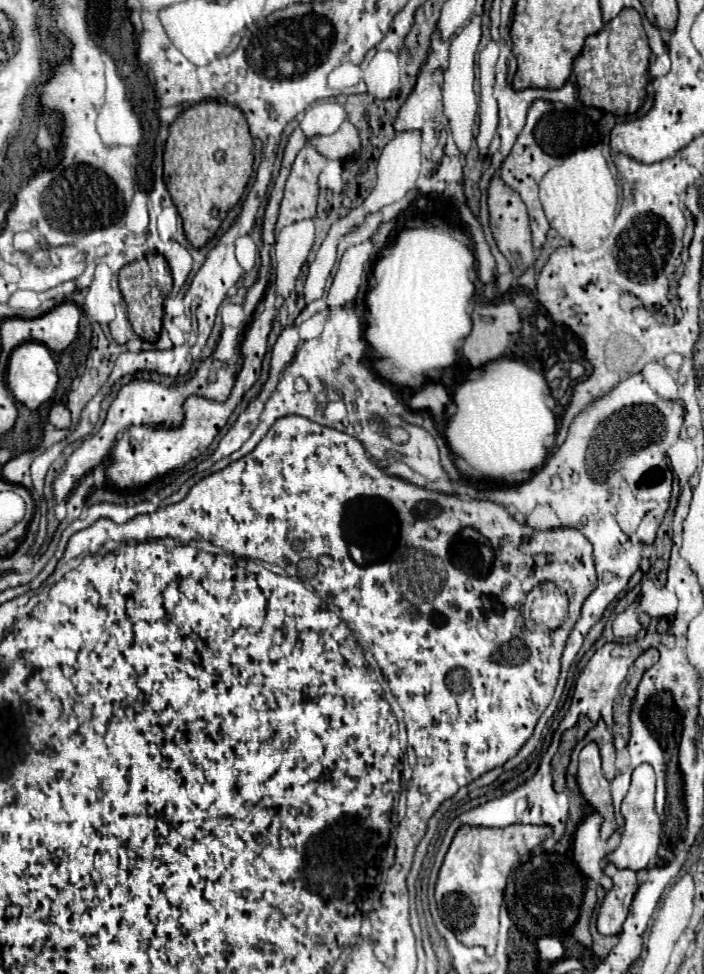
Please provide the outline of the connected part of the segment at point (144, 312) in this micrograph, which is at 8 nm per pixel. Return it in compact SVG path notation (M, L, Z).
M148 255L144 259L138 259L130 265L126 265L124 269L120 269L118 275L118 285L122 291L122 297L128 305L128 321L134 329L134 333L144 339L144 341L158 341L160 329L162 329L162 303L166 299L166 295L172 291L173 279L168 269L168 263L162 255Z

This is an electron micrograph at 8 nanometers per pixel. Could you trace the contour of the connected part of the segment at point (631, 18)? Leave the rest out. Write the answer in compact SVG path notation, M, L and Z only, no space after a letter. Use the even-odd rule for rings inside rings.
M622 9L620 15L616 15L600 33L590 35L586 39L586 45L582 53L574 61L574 75L578 81L580 95L578 99L586 107L596 107L614 115L630 115L640 109L646 97L646 85L648 85L648 59L650 59L650 47L648 37L644 33L642 20L638 11L634 9Z

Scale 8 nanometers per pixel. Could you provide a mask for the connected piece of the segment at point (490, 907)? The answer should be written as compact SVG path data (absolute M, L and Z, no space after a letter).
M460 825L440 867L434 897L444 925L454 931L462 945L480 945L488 955L494 953L498 941L498 909L506 879L520 865L520 857L550 835L550 825L508 825L504 829Z

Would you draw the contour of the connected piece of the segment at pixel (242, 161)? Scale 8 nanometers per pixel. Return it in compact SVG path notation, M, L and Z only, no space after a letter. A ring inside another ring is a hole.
M202 101L186 109L168 127L164 147L164 183L184 221L184 235L194 249L204 247L220 229L222 219L240 201L254 165L254 141L244 113L228 103ZM224 149L226 161L216 163L214 151Z

